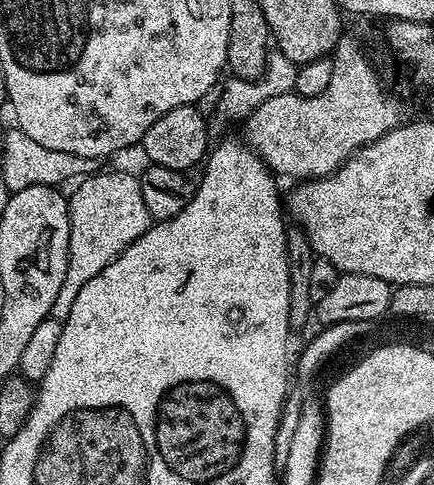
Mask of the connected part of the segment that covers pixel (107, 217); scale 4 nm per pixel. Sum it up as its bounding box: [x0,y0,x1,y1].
[50,170,154,321]

